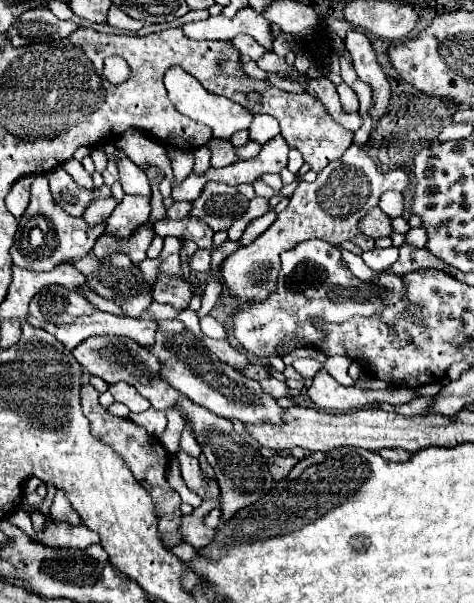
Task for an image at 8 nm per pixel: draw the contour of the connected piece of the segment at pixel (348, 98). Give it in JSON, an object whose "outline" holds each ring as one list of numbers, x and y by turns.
{"outline":[[341,83,339,87,337,87,337,93,339,93,339,97,341,97,341,105,343,105,343,109,345,111,357,111,359,109,359,99,357,99,357,95,355,95,355,91,351,91,351,87,347,87,345,83]]}

